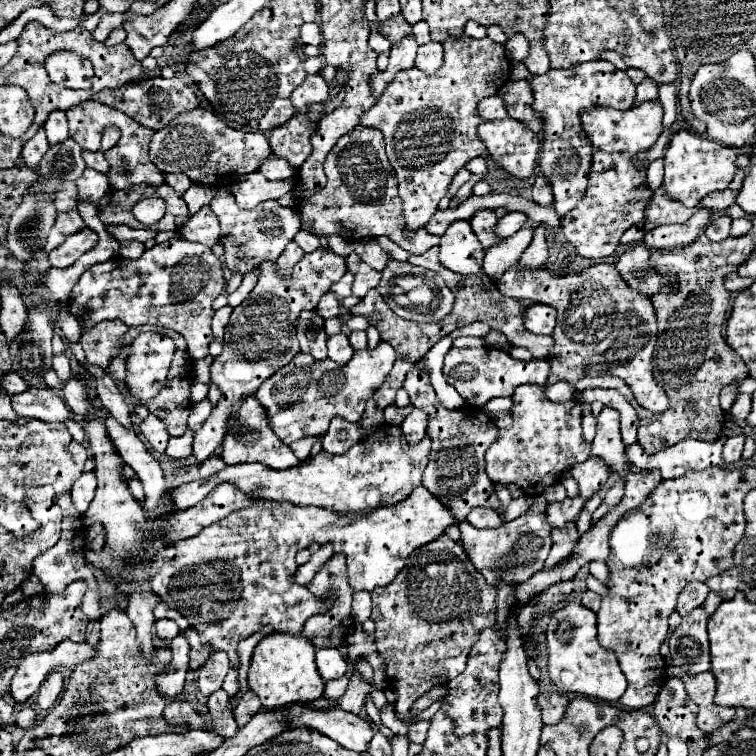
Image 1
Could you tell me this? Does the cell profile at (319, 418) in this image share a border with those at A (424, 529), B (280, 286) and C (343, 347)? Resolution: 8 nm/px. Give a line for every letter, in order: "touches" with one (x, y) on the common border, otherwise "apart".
A: apart
B: touches (276, 371)
C: touches (339, 362)

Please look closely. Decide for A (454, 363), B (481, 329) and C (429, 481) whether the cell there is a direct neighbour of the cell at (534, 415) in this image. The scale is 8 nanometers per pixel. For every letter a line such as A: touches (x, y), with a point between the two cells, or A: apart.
A: touches (526, 383)
B: apart
C: touches (485, 460)

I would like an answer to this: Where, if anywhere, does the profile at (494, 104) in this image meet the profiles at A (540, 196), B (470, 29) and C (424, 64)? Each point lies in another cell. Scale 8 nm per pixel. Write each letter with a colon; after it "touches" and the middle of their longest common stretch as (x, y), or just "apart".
A: apart
B: apart
C: apart

